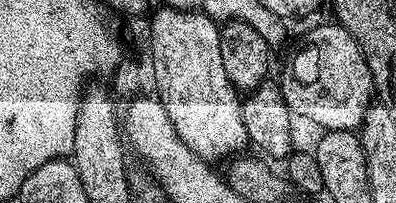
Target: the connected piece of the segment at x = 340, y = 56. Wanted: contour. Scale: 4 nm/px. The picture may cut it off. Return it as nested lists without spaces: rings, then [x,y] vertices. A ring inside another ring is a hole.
[[[329,25],[316,27],[307,36],[306,43],[295,52],[290,66],[283,68],[282,78],[280,77],[282,95],[290,106],[291,115],[297,116],[299,119],[301,119],[300,117],[307,118],[312,125],[322,126],[323,131],[357,131],[365,118],[366,110],[369,109],[376,94],[372,72],[368,72],[364,52],[360,52],[360,44],[356,44],[356,40],[352,40],[350,33],[340,25]]]

